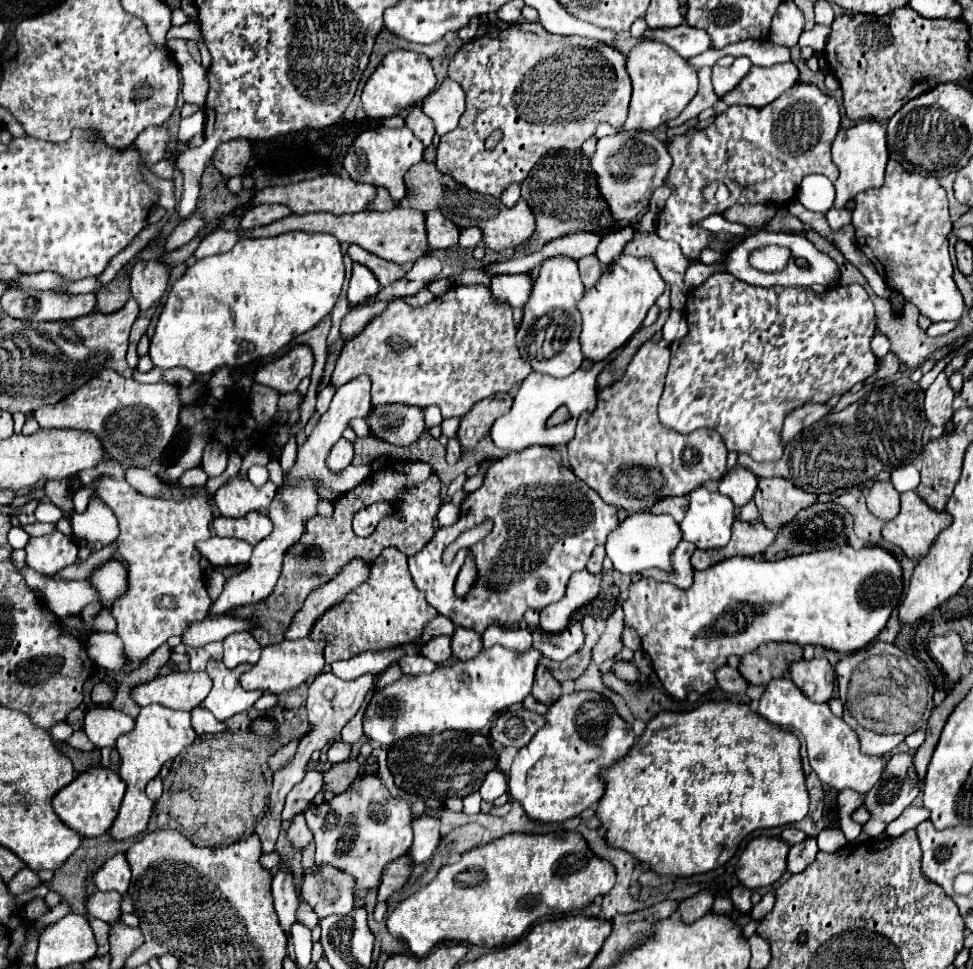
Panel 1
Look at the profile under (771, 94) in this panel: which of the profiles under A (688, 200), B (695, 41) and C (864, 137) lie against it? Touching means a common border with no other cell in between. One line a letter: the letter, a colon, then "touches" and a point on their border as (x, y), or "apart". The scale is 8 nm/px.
A: touches (769, 103)
B: apart
C: apart

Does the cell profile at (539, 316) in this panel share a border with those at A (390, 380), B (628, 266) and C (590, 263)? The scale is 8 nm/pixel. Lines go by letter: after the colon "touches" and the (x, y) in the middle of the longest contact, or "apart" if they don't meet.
A: touches (519, 351)
B: touches (581, 323)
C: touches (580, 275)

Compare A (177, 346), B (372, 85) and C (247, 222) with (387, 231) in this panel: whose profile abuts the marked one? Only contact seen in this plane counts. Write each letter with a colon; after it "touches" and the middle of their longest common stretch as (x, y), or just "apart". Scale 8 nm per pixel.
A: touches (295, 230)
B: apart
C: touches (267, 225)

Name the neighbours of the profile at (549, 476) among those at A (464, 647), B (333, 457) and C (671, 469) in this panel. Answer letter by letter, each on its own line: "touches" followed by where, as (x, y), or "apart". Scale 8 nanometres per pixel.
A: touches (470, 629)
B: apart
C: touches (590, 487)

